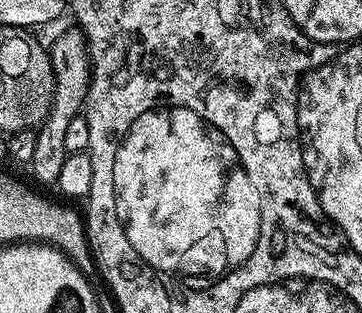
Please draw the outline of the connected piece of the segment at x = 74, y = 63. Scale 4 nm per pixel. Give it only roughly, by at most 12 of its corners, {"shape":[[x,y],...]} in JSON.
{"shape":[[72,25],[50,46],[52,100],[36,131],[35,182],[55,185],[66,129],[85,110],[92,61]]}

